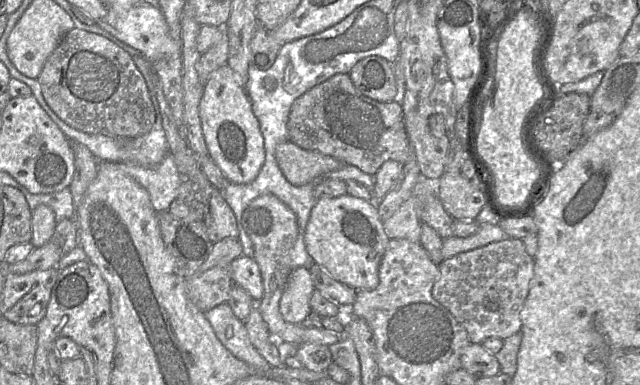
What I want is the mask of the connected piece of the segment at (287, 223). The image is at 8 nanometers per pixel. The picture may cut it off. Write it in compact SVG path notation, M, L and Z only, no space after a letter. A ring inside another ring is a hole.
M272 194L261 195L252 200L242 215L243 227L248 234L254 250L264 286L264 295L257 303L269 334L273 339L285 328L279 303L291 273L291 253L298 237L298 224L294 212L279 198Z

